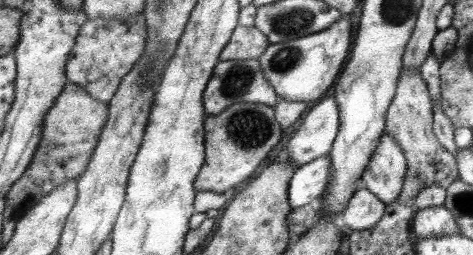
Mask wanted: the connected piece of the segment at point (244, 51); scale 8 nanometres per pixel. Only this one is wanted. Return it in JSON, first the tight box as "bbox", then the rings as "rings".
{"bbox":[220,26,271,61],"rings":[[[256,26],[236,27],[229,43],[222,50],[220,61],[259,59],[271,43]]]}

